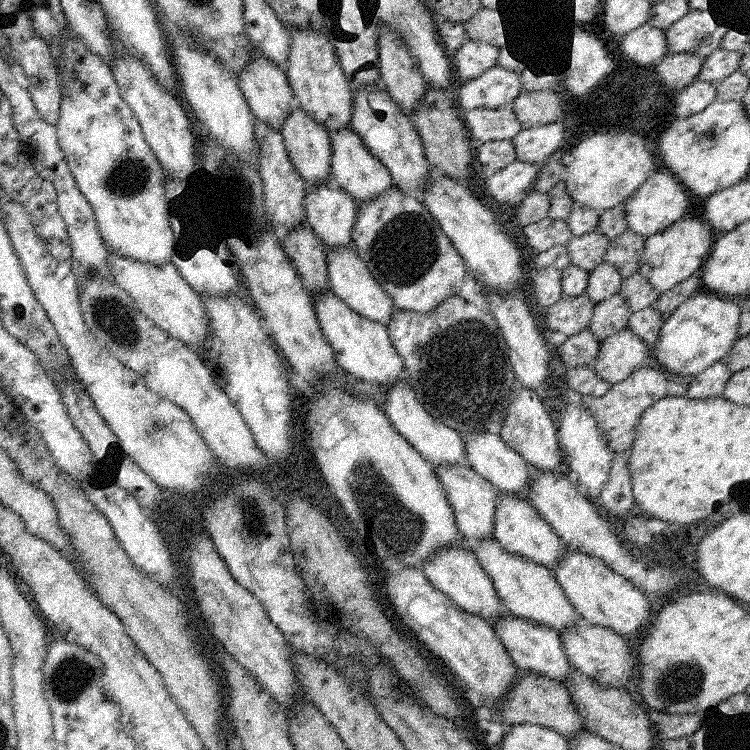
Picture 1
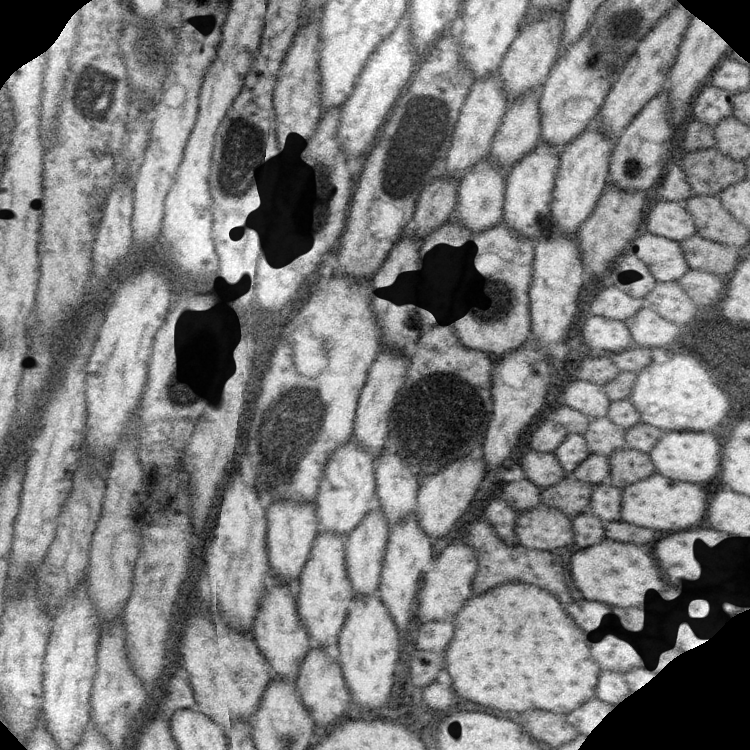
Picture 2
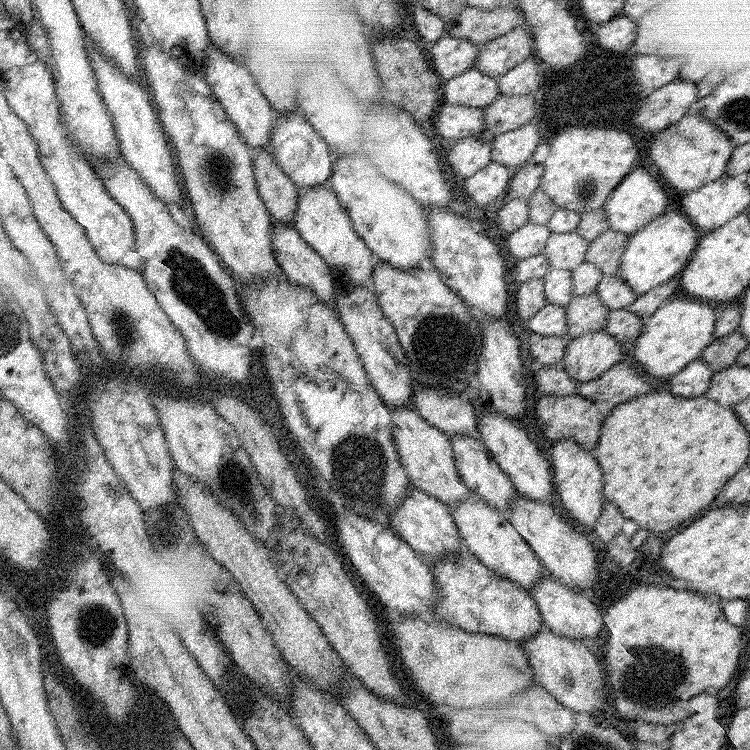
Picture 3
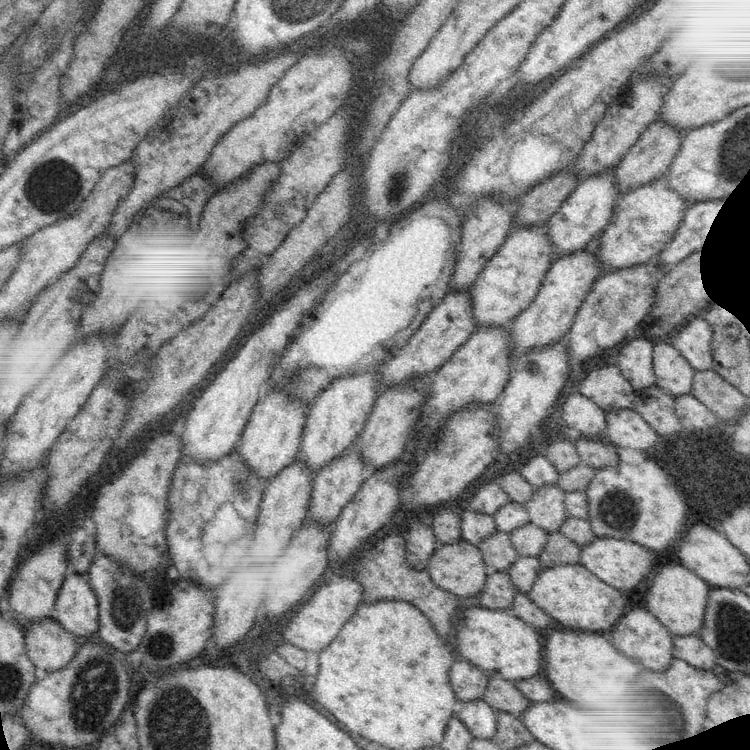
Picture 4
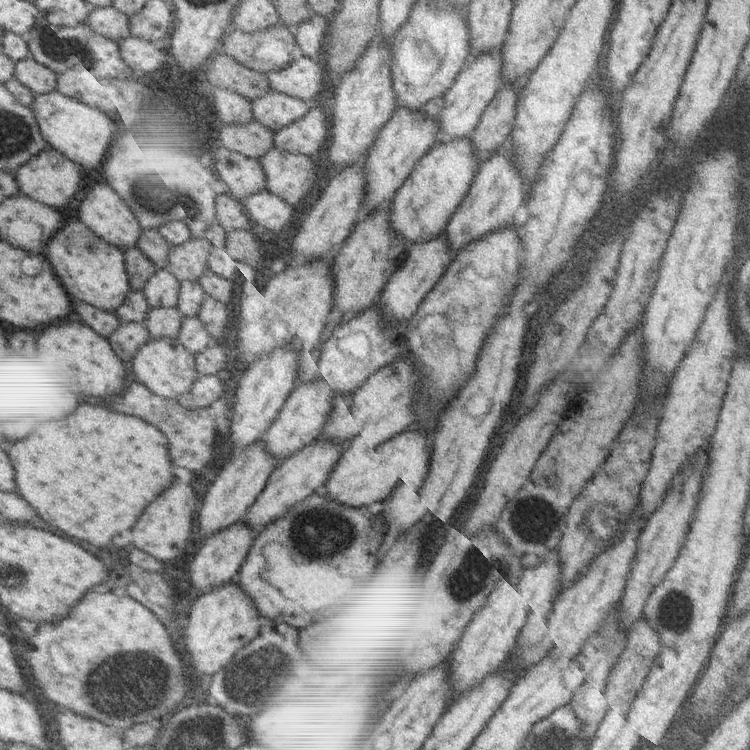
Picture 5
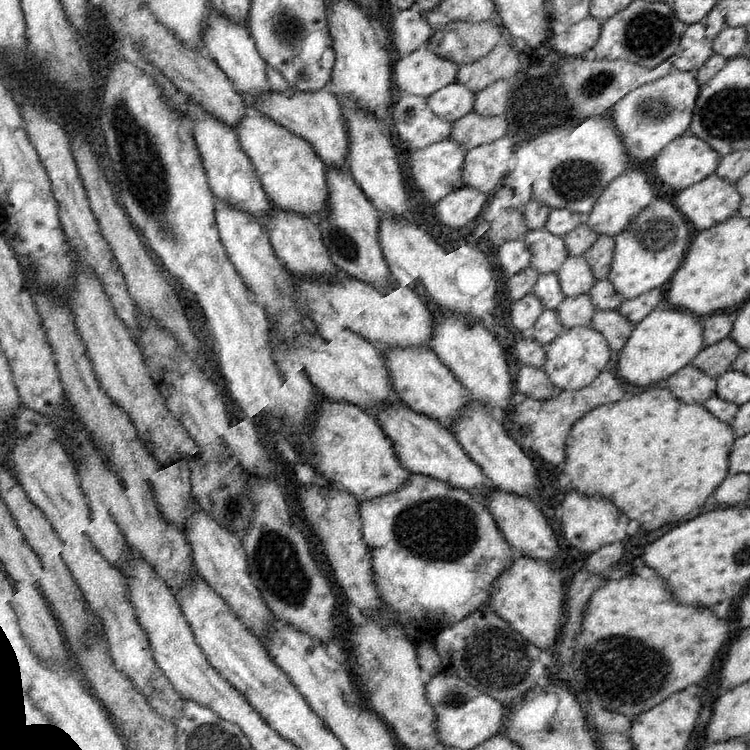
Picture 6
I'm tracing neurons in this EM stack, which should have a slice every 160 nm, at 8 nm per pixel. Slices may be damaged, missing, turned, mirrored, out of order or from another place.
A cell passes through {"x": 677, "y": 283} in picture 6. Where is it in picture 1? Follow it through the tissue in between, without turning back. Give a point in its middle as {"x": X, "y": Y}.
{"x": 739, "y": 262}

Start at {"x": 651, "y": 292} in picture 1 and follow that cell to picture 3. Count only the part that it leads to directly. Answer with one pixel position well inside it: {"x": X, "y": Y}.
{"x": 616, "y": 294}

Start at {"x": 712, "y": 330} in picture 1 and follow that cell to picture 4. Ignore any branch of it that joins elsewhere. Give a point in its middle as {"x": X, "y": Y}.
{"x": 496, "y": 643}

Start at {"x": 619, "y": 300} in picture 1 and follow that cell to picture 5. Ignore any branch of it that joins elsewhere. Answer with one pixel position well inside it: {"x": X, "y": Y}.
{"x": 161, "y": 323}

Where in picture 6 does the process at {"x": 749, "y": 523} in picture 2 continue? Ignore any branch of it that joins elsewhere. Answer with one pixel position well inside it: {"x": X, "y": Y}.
{"x": 716, "y": 200}

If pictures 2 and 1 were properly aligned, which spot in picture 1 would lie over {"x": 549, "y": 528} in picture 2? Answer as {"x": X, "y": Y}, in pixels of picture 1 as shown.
{"x": 612, "y": 355}

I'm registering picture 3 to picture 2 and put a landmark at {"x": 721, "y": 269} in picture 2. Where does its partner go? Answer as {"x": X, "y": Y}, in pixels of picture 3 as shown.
{"x": 529, "y": 49}

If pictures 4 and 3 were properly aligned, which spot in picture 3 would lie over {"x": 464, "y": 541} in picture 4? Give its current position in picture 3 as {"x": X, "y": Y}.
{"x": 555, "y": 340}

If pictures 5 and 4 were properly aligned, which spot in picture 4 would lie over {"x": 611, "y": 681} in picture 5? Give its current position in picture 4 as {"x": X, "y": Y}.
{"x": 14, "y": 274}

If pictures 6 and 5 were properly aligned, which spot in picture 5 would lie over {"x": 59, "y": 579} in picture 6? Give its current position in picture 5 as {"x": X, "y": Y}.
{"x": 716, "y": 578}

